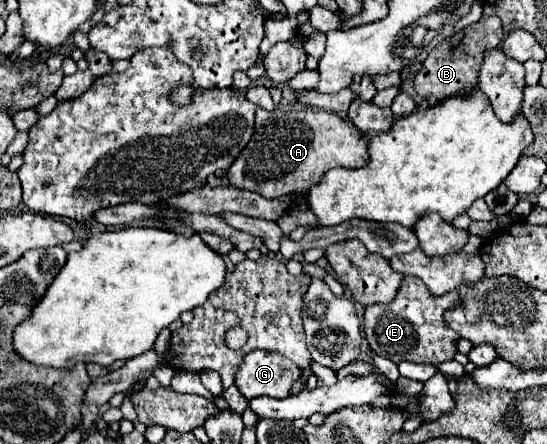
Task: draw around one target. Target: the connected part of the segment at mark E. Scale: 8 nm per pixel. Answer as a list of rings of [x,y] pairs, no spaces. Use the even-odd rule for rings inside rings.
[[[404,277],[398,295],[394,301],[386,305],[370,305],[364,313],[364,335],[368,339],[368,345],[378,355],[394,361],[396,365],[402,361],[412,363],[440,363],[450,361],[456,353],[456,341],[460,335],[456,335],[450,327],[444,325],[444,311],[454,307],[454,303],[460,301],[458,291],[450,291],[442,297],[430,295],[424,283],[416,277]]]

